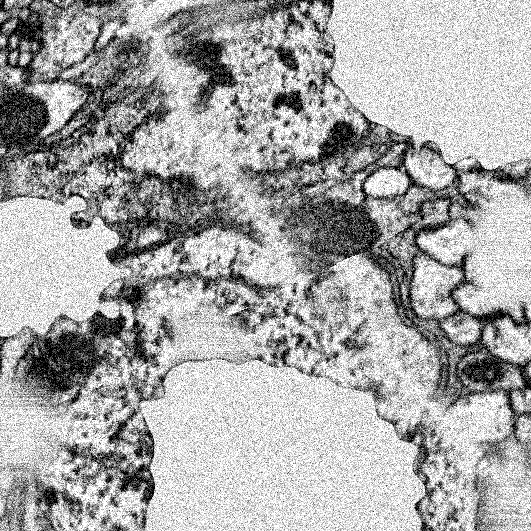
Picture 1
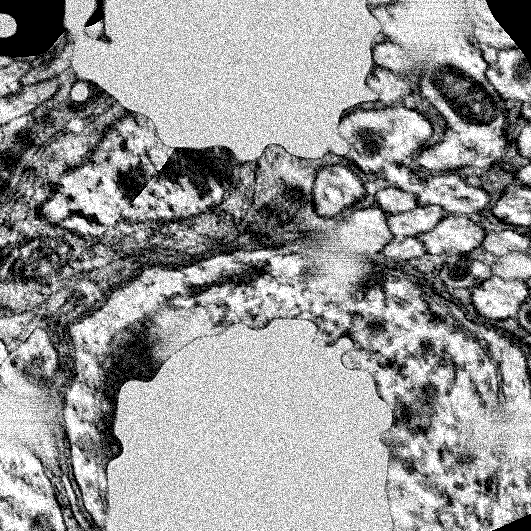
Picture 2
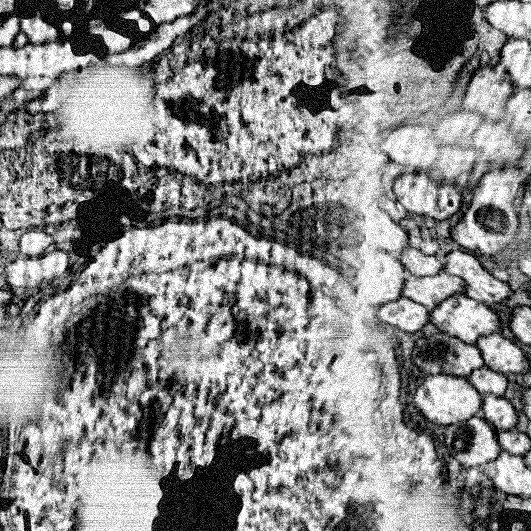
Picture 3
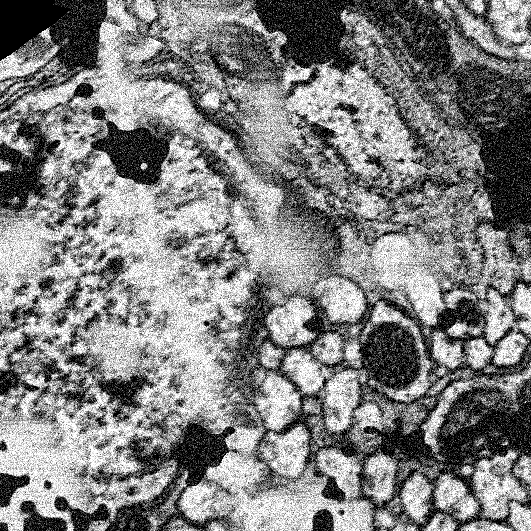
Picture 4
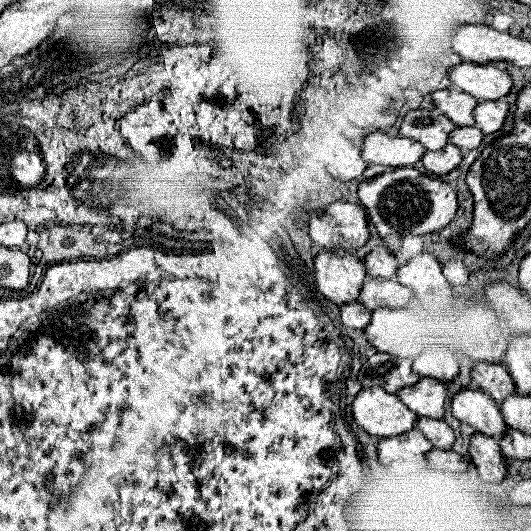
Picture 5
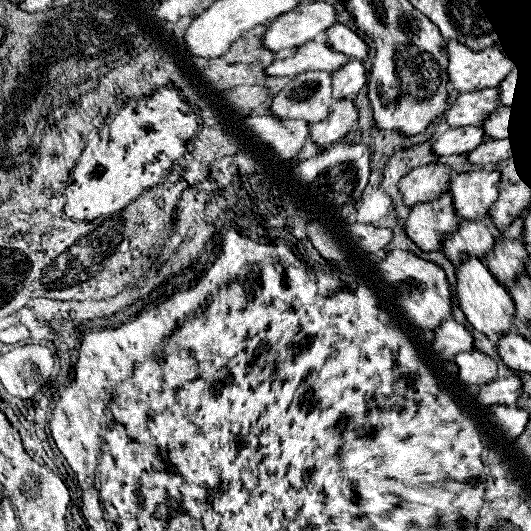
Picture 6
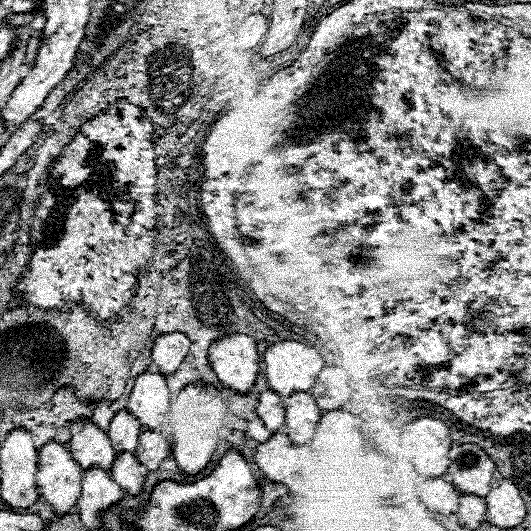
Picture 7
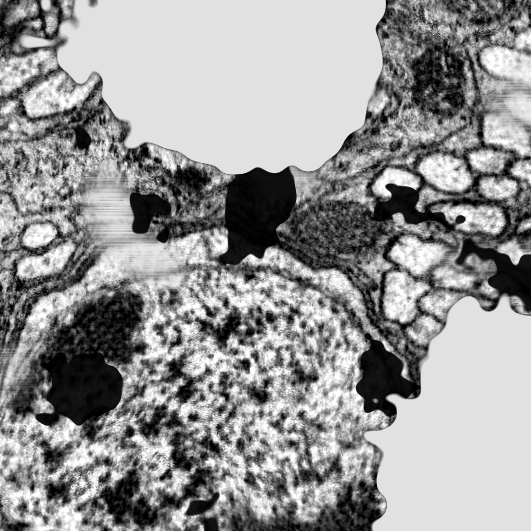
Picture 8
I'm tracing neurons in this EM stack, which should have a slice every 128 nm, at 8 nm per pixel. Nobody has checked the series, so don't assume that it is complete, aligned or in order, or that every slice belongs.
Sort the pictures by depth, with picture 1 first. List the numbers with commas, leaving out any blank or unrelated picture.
1, 8, 3, 7, 2, 5, 4, 6

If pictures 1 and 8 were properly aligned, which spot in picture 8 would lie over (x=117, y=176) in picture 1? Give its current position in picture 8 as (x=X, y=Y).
(x=135, y=166)

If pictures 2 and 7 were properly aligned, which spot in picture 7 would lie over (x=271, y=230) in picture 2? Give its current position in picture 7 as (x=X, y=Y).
(x=214, y=262)

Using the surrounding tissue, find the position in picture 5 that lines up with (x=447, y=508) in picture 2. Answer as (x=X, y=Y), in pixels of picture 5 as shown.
(x=242, y=529)

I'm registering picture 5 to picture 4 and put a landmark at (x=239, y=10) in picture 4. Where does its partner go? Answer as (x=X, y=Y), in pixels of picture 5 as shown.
(x=59, y=159)

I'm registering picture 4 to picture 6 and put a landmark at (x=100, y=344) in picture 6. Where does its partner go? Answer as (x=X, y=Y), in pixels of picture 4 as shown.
(x=172, y=91)

